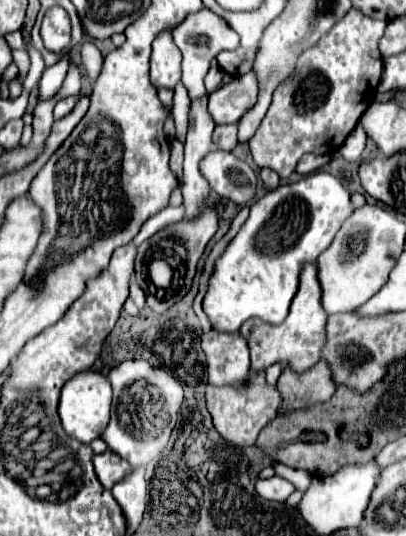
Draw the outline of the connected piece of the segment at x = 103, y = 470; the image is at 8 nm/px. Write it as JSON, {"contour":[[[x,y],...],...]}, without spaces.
{"contour":[[[111,450],[93,456],[93,466],[99,482],[105,488],[111,488],[115,482],[119,482],[119,478],[123,478],[123,474],[127,474],[127,470],[131,470],[131,466]]]}

